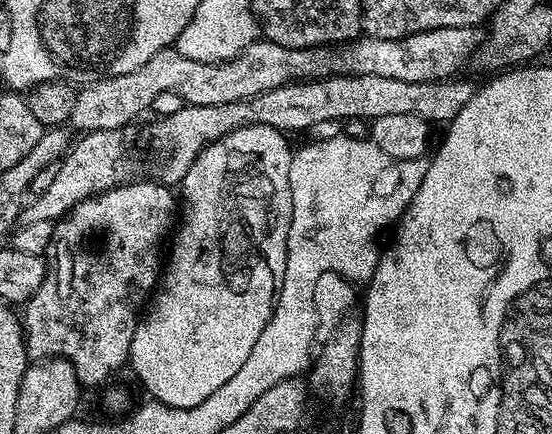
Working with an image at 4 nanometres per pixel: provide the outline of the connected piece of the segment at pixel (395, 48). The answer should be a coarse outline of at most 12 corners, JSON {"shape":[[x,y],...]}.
{"shape":[[479,26],[290,50],[256,40],[228,62],[168,48],[84,85],[79,132],[123,130],[162,94],[244,102],[336,75],[442,82]]}

